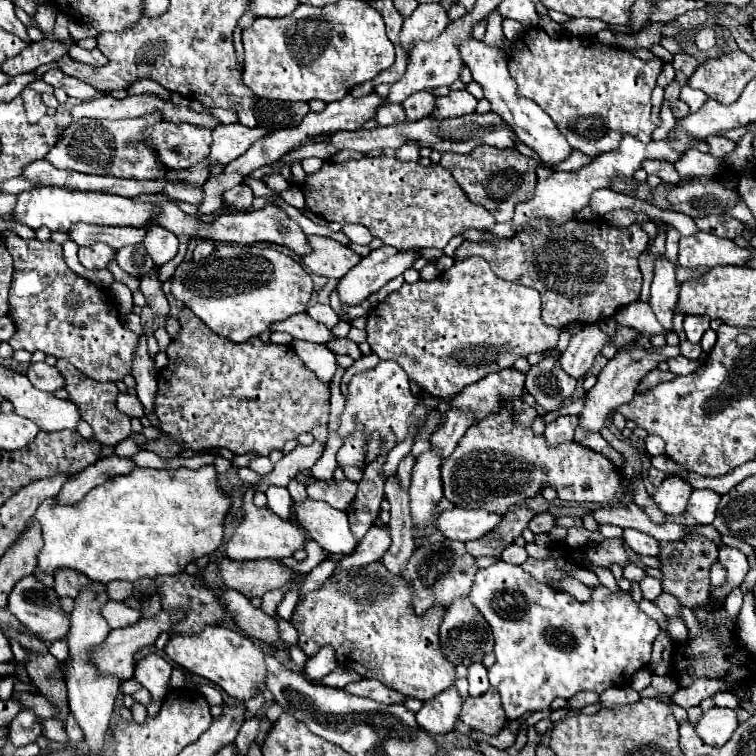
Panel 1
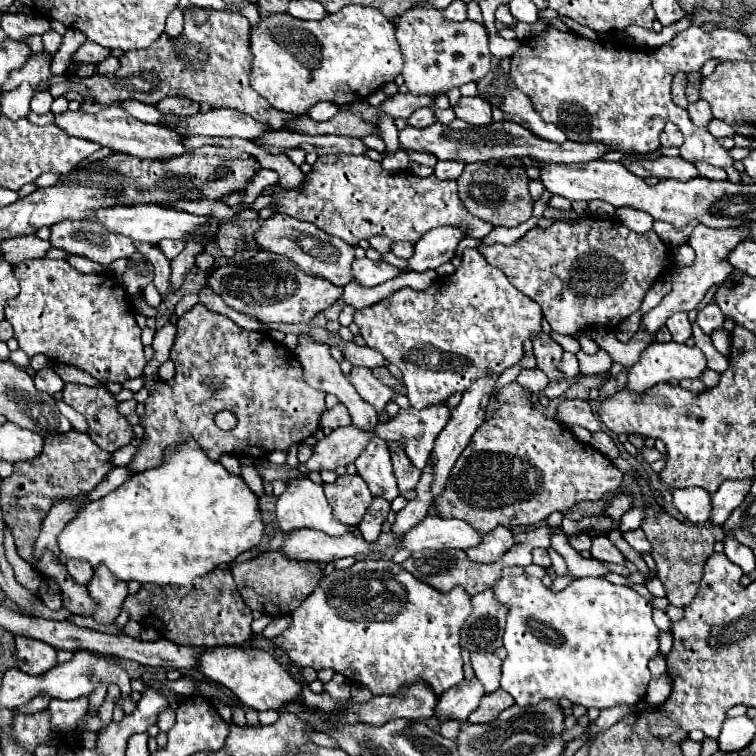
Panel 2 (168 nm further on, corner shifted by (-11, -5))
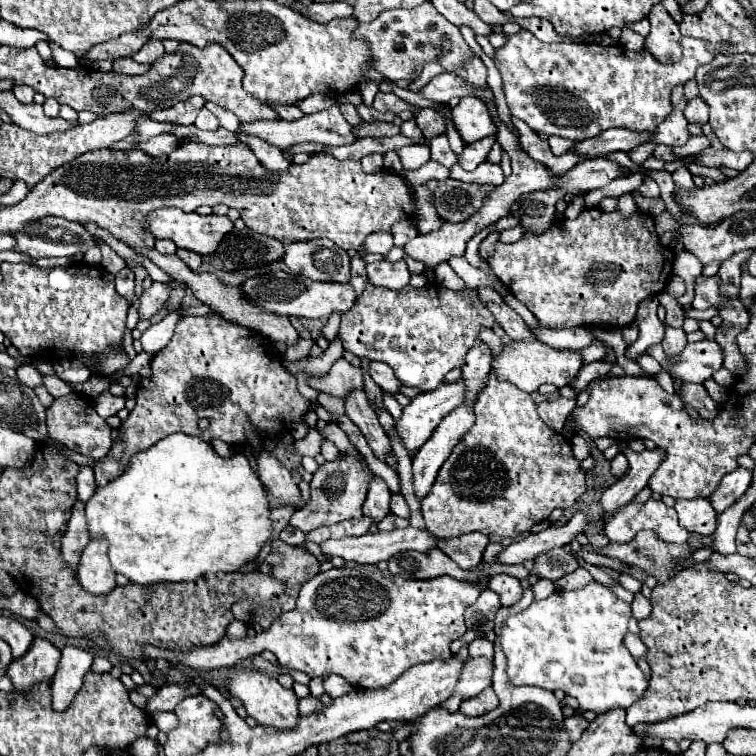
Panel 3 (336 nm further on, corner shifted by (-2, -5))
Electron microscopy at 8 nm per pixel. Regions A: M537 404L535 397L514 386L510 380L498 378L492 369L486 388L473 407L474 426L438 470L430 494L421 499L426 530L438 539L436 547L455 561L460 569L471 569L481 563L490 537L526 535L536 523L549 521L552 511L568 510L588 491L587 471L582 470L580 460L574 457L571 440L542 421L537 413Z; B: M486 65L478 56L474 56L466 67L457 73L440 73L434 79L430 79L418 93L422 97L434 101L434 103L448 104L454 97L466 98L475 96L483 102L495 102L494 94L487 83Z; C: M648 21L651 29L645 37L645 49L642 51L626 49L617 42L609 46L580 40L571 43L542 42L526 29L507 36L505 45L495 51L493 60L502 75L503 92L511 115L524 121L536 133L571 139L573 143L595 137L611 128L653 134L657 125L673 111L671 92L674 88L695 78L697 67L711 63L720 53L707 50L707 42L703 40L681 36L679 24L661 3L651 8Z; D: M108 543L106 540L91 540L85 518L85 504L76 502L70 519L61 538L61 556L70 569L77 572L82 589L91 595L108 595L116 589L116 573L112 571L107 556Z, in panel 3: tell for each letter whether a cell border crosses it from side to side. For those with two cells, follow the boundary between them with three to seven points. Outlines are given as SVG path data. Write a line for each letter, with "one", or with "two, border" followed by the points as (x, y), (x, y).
A: two, border (489, 537), (482, 532), (473, 531), (438, 540)
B: two, border (456, 73), (472, 86), (488, 89)
C: two, border (681, 36), (678, 41), (681, 56), (677, 60), (663, 62), (644, 49)
D: two, border (91, 540), (81, 551), (76, 570)

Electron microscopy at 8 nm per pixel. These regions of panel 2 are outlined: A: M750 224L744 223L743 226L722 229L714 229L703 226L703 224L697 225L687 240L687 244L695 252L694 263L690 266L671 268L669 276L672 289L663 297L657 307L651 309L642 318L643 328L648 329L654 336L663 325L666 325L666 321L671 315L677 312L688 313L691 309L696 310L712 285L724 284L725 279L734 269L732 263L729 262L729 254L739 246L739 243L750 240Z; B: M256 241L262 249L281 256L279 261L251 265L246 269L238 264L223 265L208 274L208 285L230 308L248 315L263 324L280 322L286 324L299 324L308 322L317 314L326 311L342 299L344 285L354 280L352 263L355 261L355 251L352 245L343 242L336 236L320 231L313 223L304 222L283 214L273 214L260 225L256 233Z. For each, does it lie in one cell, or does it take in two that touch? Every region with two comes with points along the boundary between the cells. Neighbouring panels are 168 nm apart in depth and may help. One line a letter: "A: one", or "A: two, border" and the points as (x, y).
A: one
B: two, border (281, 257), (287, 257), (307, 272), (324, 276), (332, 284), (343, 287)

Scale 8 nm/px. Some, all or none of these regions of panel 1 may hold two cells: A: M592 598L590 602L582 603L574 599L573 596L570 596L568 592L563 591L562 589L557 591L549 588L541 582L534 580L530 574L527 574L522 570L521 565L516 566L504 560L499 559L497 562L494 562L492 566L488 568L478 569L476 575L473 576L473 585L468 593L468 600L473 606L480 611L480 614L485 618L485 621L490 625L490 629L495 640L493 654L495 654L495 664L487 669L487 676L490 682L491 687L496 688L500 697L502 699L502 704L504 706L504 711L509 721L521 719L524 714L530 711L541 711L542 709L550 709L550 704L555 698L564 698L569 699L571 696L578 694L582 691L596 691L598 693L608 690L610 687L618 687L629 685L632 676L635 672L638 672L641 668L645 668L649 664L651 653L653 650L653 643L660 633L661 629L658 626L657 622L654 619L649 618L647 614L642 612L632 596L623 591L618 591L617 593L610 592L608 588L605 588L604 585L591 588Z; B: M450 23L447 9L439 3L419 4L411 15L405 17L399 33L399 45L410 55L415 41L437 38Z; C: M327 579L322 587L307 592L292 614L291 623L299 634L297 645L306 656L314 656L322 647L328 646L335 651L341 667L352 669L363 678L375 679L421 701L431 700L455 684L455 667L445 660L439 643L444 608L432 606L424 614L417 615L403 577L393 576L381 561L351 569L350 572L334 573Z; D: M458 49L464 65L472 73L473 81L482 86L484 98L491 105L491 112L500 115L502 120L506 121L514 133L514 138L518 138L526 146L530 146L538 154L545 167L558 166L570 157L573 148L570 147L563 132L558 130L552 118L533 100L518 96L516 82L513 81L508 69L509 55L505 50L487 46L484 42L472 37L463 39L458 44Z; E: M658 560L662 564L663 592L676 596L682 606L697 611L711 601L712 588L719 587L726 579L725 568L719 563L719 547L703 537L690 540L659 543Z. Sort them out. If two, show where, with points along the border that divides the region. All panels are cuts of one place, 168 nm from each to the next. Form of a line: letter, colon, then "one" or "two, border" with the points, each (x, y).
A: one
B: one
C: one
D: one
E: two, border (718, 563), (716, 562), (709, 570), (709, 581), (712, 587)

